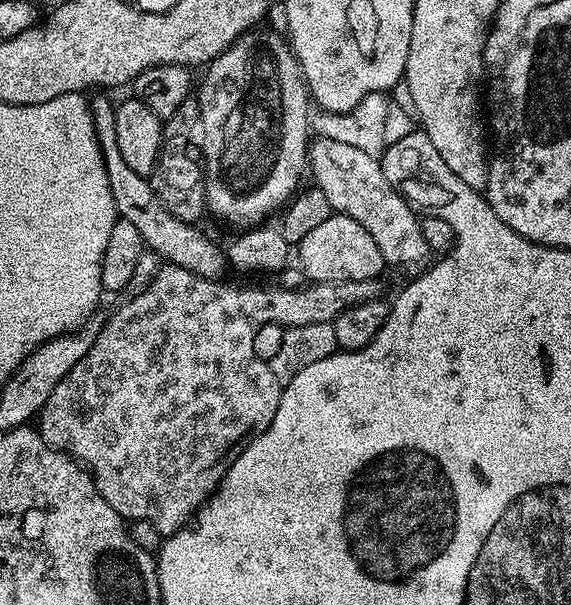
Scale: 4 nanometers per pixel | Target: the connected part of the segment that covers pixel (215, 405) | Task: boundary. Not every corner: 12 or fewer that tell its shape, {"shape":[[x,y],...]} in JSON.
{"shape":[[165,263],[38,413],[129,521],[180,531],[282,384],[267,324],[383,279],[235,288]]}

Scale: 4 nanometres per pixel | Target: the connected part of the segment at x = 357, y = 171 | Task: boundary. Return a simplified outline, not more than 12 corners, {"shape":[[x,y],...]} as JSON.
{"shape":[[313,139],[315,187],[366,226],[389,269],[433,259],[421,217],[377,157]]}

